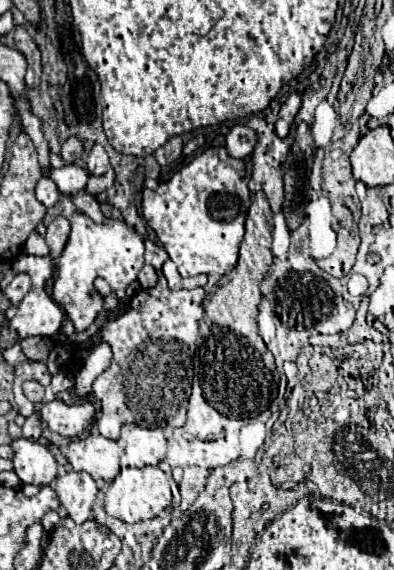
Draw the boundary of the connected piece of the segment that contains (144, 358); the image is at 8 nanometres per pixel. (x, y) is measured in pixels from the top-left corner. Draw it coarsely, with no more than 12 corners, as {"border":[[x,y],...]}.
{"border":[[162,270],[100,342],[96,428],[184,426],[204,290]]}

